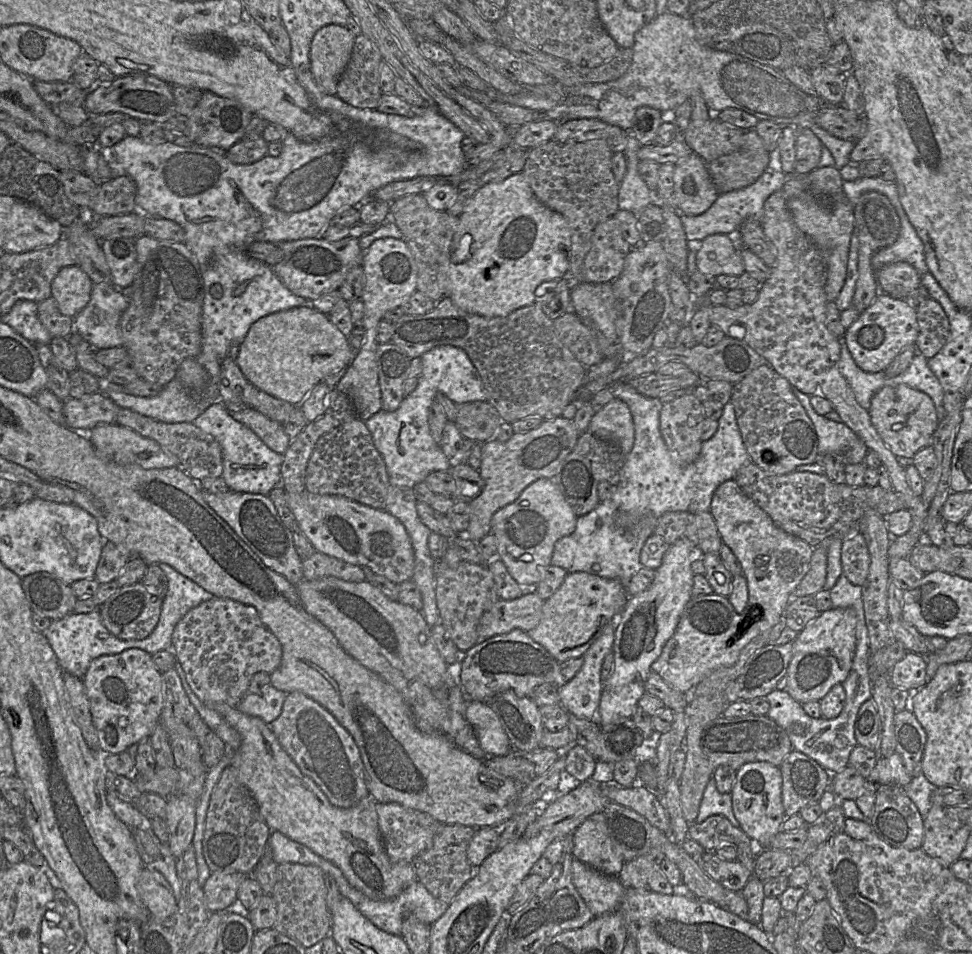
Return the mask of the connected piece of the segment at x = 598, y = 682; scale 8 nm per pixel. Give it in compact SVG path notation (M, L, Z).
M615 621L609 622L603 629L601 635L594 641L594 643L588 648L583 655L583 665L578 673L567 683L558 688L558 695L560 699L560 705L567 710L571 715L578 718L585 718L591 720L596 709L599 706L601 692L602 692L602 680L601 669L605 656L613 651L613 641L615 638Z

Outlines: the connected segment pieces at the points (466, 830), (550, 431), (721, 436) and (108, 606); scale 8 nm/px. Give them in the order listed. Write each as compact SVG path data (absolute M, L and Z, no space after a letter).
M441 824L432 847L418 854L412 861L417 880L440 901L451 904L464 885L471 880L472 865L467 858L467 849L476 828L461 824Z
M559 416L553 420L543 420L537 428L528 432L514 433L506 442L491 439L482 443L482 461L478 471L484 486L480 494L468 503L470 522L465 535L478 542L491 532L491 519L496 511L514 502L537 479L553 480L579 436L573 419Z
M618 382L609 388L615 398L624 401L629 407L634 423L634 444L626 457L620 481L615 486L611 497L600 501L592 511L577 518L573 533L560 538L555 543L551 565L564 568L568 573L581 571L604 578L617 579L627 589L632 576L643 566L640 562L641 549L646 539L654 533L658 519L664 513L672 511L692 513L710 511L715 490L721 483L734 479L737 471L750 462L750 456L743 443L731 401L723 407L716 433L707 441L702 442L702 448L696 460L686 466L680 466L671 458L660 433L659 416L663 404L659 398L638 393L628 382Z
M142 582L118 588L118 590L100 606L101 621L108 631L121 640L142 640L155 629L161 614L163 600L153 594Z

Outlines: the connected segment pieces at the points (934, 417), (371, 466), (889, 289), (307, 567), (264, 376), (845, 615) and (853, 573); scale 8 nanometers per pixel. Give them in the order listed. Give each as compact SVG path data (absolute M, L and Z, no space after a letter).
M906 384L880 389L872 397L868 413L878 434L893 454L910 458L932 444L932 437L940 422L931 397Z
M355 417L319 438L306 468L305 490L318 495L341 495L375 509L385 509L389 477L365 421Z
M907 262L888 264L876 272L880 291L897 298L905 299L922 285L921 275Z
M319 551L303 560L302 567L306 580L336 577L347 582L365 581L364 568L361 566L349 564Z
M294 307L255 321L239 344L234 360L255 387L275 398L300 406L312 388L326 376L348 367L355 353L349 339L331 322L328 315L313 307Z
M834 608L820 612L793 641L793 655L788 666L785 690L803 704L820 701L831 688L843 683L852 667L856 650L857 616L851 608Z
M853 533L842 541L842 574L854 585L862 586L868 576L870 553L864 536Z

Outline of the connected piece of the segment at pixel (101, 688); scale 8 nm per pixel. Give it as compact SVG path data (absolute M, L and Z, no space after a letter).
M137 648L93 659L82 678L101 755L119 754L148 739L164 706L163 678L150 653Z

